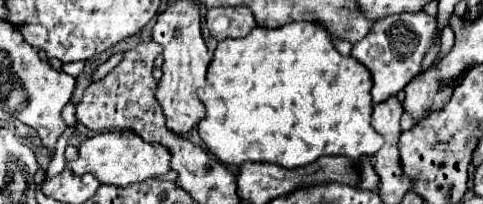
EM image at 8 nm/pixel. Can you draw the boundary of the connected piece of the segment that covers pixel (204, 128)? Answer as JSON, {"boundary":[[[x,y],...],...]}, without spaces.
{"boundary":[[[294,21],[294,23],[286,23],[282,27],[276,27],[276,29],[256,27],[254,31],[250,31],[250,35],[246,35],[242,39],[220,41],[216,51],[214,51],[214,59],[208,67],[206,79],[208,79],[208,85],[198,89],[198,97],[206,107],[206,117],[198,121],[198,133],[200,133],[202,141],[206,143],[208,151],[226,165],[240,167],[240,165],[252,161],[252,163],[276,163],[276,165],[286,167],[286,169],[298,169],[298,167],[314,163],[316,159],[324,157],[324,155],[342,155],[342,157],[358,159],[358,155],[374,155],[382,147],[382,137],[370,125],[370,115],[372,115],[372,95],[370,95],[372,79],[370,79],[370,73],[366,71],[366,67],[362,63],[358,63],[358,59],[342,57],[334,49],[328,33],[316,23]]]}

